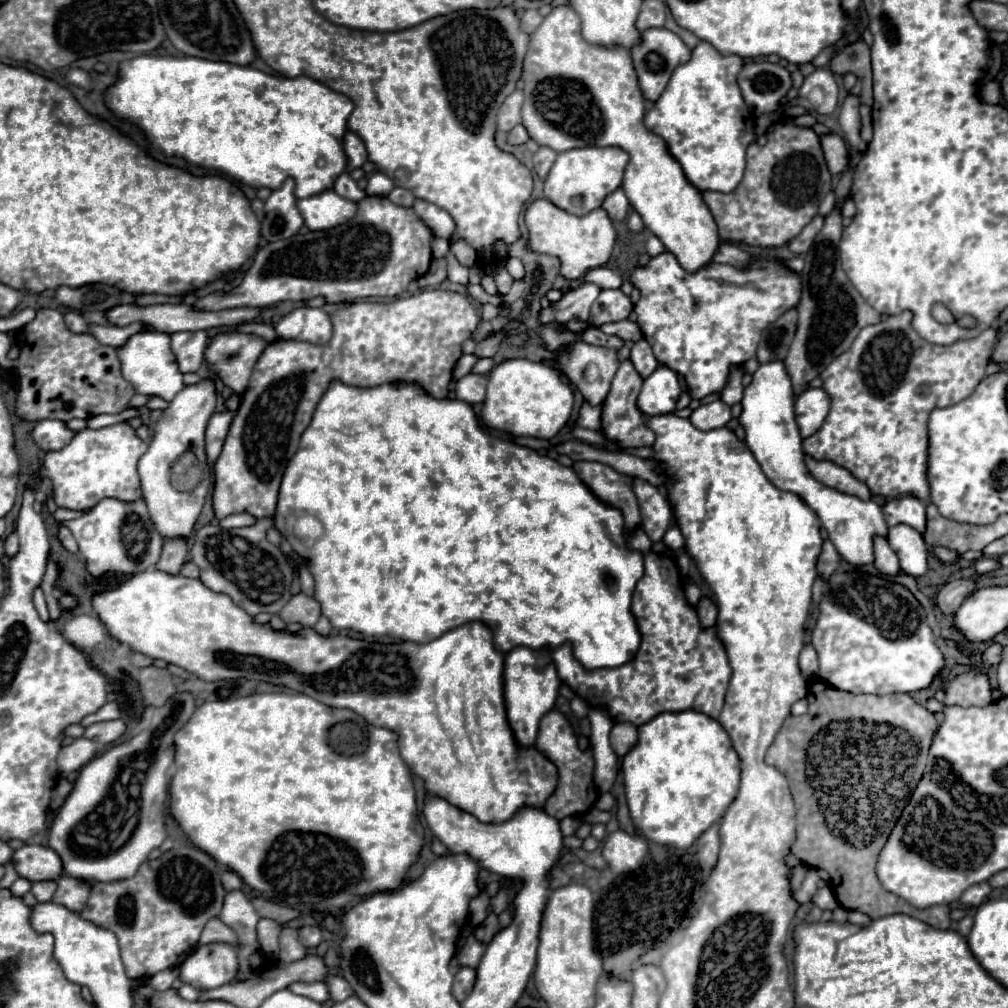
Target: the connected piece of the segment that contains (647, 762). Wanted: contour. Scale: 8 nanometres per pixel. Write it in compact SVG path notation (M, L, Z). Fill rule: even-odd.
M697 710L661 712L637 728L637 742L623 756L623 776L633 824L653 842L689 848L711 824L723 818L723 812L735 800L741 760L719 720Z

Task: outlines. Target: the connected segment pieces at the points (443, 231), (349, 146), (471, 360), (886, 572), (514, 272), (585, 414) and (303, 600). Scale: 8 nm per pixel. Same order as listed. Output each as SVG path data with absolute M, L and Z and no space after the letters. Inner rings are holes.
M421 198L415 200L413 210L433 230L435 236L439 236L439 238L447 236L449 238L455 232L455 222L453 222L453 218L451 218L451 214L447 210L439 208L439 206L431 204L431 202L425 202Z
M347 132L345 134L345 152L347 152L347 158L349 158L347 170L361 168L367 162L365 144L363 144L363 140L355 132Z
M463 354L455 364L453 369L453 378L458 380L471 372L473 366L478 361L474 354Z
M875 538L875 568L883 576L895 576L901 570L895 552L889 548L887 540L883 538Z
M510 257L506 264L506 268L515 280L523 279L526 275L523 263L517 258Z
M583 402L581 410L579 410L579 418L577 418L579 426L591 428L591 430L599 430L599 420L601 420L601 406L593 408L587 402Z
M299 592L287 602L287 606L279 612L279 616L285 622L299 622L301 626L315 626L321 616L321 606L313 596Z

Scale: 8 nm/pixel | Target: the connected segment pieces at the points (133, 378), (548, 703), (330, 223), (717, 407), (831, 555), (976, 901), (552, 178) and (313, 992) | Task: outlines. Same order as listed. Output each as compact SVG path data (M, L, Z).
M145 330L133 334L123 346L117 348L123 378L129 380L139 394L151 394L161 396L163 400L173 400L183 390L183 374L177 368L177 360L175 354L171 352L169 342L171 342L169 334Z
M517 646L505 656L505 702L507 702L507 718L511 730L519 744L533 746L539 730L539 720L545 712L549 712L557 700L561 680L557 676L557 668L551 658L551 648L531 650L525 646Z
M333 190L321 192L317 196L297 200L297 208L305 220L305 226L309 230L329 230L335 228L357 212L357 204L341 198Z
M715 400L711 404L703 404L697 410L693 410L689 420L699 430L715 430L731 420L731 408L725 402Z
M825 540L823 550L821 550L819 558L817 558L817 574L819 574L819 578L829 580L831 574L835 574L839 570L839 566L841 566L839 552L835 550L835 546L829 540Z
M981 882L981 884L975 884L971 886L963 896L961 896L961 902L967 904L967 906L979 906L985 898L989 898L993 894L993 886L989 882Z
M575 148L561 152L545 178L545 198L551 200L555 206L563 208L569 214L585 216L591 210L599 208L607 194L615 192L621 182L625 168L629 164L629 154L621 148Z
M315 982L315 984L291 984L289 986L291 992L295 994L301 994L301 996L307 996L315 1002L325 1002L329 1000L329 990L327 990L327 984L325 982Z

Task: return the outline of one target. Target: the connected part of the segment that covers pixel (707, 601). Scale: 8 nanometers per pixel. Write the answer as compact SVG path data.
M701 598L697 604L697 612L699 612L699 620L703 628L709 628L717 622L717 606L711 598Z

